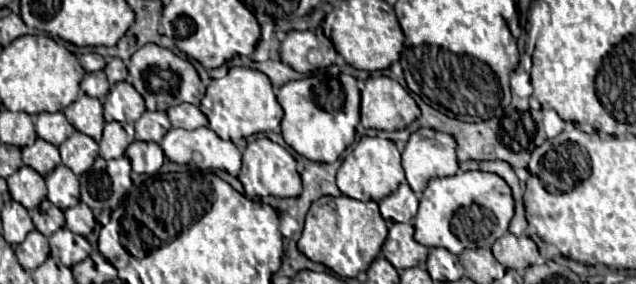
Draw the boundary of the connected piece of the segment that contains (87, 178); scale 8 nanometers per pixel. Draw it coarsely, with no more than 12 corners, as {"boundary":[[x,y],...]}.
{"boundary":[[97,157],[81,175],[81,201],[117,209],[131,187],[127,157]]}

